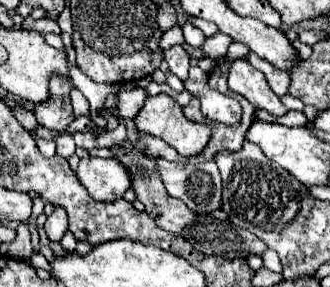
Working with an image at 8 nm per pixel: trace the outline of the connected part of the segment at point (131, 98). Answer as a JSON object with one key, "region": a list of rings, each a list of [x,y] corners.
{"region":[[[134,87],[132,91],[120,91],[116,97],[116,113],[110,111],[110,117],[122,119],[122,121],[134,119],[140,107],[144,105],[144,99],[146,99],[146,91],[142,87]]]}

